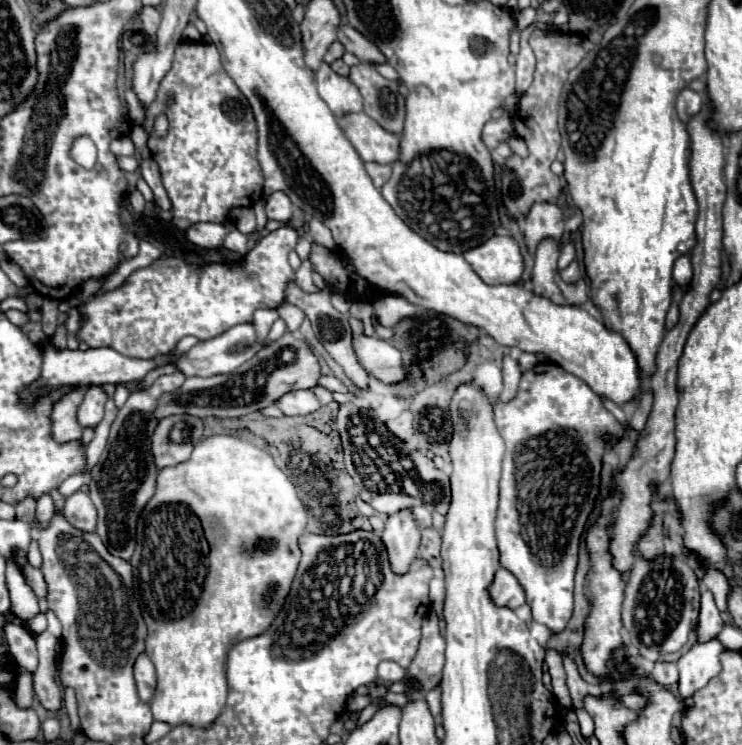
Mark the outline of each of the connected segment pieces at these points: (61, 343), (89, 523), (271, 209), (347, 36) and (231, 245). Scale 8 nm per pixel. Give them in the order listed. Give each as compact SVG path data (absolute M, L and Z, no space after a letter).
M59 324L57 326L57 330L55 330L55 334L49 338L49 342L57 348L57 350L65 350L65 346L67 346L67 328L65 328L65 324Z
M77 490L75 494L71 494L71 496L65 500L63 516L65 516L73 526L77 526L79 530L85 530L85 532L93 532L93 530L95 530L97 512L95 512L95 506L93 506L89 494L83 492L83 490Z
M273 192L267 202L265 202L265 212L269 220L277 220L277 222L287 222L293 216L293 204L289 202L289 198L281 192Z
M347 24L337 28L337 40L345 46L347 52L355 54L361 62L385 62L377 46L373 46L373 42L369 42L361 32L357 32Z
M231 230L225 236L225 248L233 250L233 252L239 252L239 254L245 254L247 252L247 236L241 234L239 230Z

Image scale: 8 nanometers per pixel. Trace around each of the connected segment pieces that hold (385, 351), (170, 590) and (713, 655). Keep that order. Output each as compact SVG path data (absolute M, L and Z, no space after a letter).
M351 318L349 322L353 326L353 348L361 358L363 368L385 384L393 384L405 378L405 366L401 366L401 352L387 340L365 338L363 322L359 318Z
M209 436L203 438L201 442L197 442L197 446L193 448L193 454L187 462L177 464L177 466L169 466L165 470L159 472L157 476L157 490L155 496L145 504L145 508L141 510L139 518L137 518L137 534L135 534L135 552L131 558L131 566L133 566L133 588L135 588L135 598L139 602L141 614L145 618L145 624L149 628L149 632L155 634L147 634L145 638L145 654L151 658L151 662L157 668L157 690L153 700L149 702L153 718L159 722L167 722L171 726L181 726L181 724L189 724L189 726L199 726L199 728L209 728L213 726L213 722L221 716L223 708L225 708L225 700L227 700L227 652L241 640L245 638L253 638L261 632L265 632L269 628L269 624L273 622L273 618L277 616L277 612L283 606L285 596L289 594L293 576L297 572L297 564L301 558L301 550L297 546L297 538L303 534L307 524L307 514L303 508L303 502L297 498L295 486L293 482L287 478L285 472L281 472L273 458L253 446L251 442L245 442L237 436Z
M719 638L693 644L677 662L679 666L679 694L681 698L693 696L713 676L721 672L721 654L725 646Z

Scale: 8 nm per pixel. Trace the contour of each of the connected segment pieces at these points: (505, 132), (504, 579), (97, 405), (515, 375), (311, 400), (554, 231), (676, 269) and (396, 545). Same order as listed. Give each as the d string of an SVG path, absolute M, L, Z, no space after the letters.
M505 114L499 120L489 120L483 128L483 142L487 148L495 148L501 140L513 136L513 126L511 126L511 116Z
M499 568L493 580L493 590L489 590L493 594L493 602L497 602L497 606L509 606L509 608L517 608L521 604L525 604L525 590L519 584L519 580L515 578L515 574L511 574L505 568Z
M91 386L85 394L85 400L81 402L77 410L77 422L81 428L97 428L97 424L103 420L103 404L107 396L99 386Z
M505 358L503 360L503 392L499 396L499 402L511 402L517 396L519 378L521 378L519 362L513 358Z
M291 390L283 394L279 400L275 400L275 406L285 414L285 416L297 416L297 414L311 414L313 410L321 408L317 398L309 390Z
M557 204L531 206L529 214L519 222L521 234L529 254L535 254L543 240L557 240L563 244L563 212Z
M679 256L673 266L673 280L679 286L687 286L691 282L691 278L693 278L693 268L691 268L689 256Z
M401 510L391 514L387 518L381 538L387 546L393 572L403 574L417 558L417 550L421 542L421 528L415 522L411 510Z

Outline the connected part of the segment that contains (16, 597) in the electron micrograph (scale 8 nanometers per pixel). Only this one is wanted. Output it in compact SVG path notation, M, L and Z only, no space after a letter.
M7 562L7 586L11 592L13 614L17 614L19 618L31 618L33 614L39 612L37 596L25 582L23 572L17 570L17 566L9 566L9 562Z

